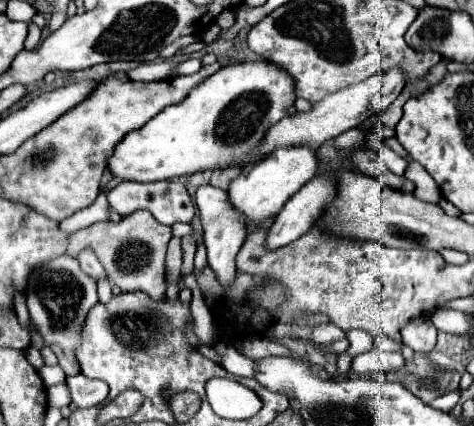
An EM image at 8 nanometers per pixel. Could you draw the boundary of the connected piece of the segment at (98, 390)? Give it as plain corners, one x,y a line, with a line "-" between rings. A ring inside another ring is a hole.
78,373
74,377
66,377
66,387
68,387
70,395
72,395
72,403
78,409
102,405
106,401
106,397
108,397
108,391
110,391
104,381
88,379
82,373

